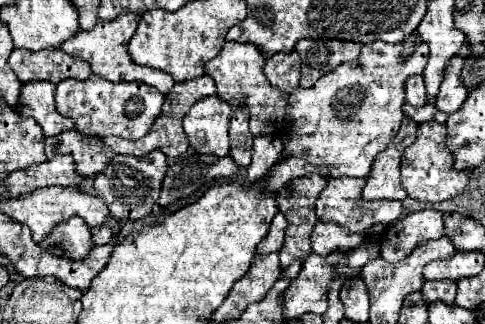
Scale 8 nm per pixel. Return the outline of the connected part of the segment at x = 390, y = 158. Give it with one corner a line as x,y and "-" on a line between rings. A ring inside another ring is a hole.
405,116
395,140
391,140
387,150
375,158
375,164
371,168
371,174
363,190
365,200
379,200
379,198
405,200
407,198
407,192
399,180
399,166
401,166
403,150
411,146
415,138
417,138
417,124

